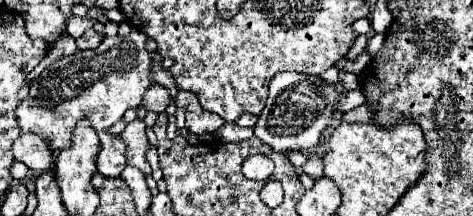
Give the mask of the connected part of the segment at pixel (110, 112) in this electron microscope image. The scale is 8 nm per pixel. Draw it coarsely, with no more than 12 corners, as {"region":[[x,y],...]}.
{"region":[[138,29],[62,57],[16,109],[50,151],[88,119],[104,177],[128,165],[108,129],[138,107],[150,53]]}

